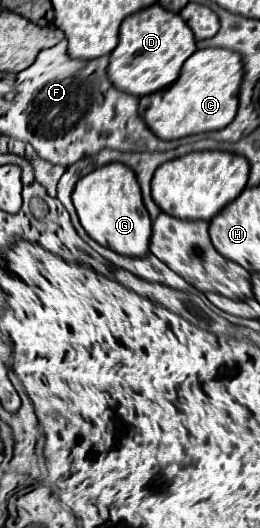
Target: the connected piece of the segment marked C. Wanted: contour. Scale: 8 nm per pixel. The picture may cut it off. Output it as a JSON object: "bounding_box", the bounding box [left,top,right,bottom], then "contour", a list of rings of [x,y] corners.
{"bounding_box":[139,48,243,140],"contour":[[[205,48],[193,52],[181,68],[181,76],[167,88],[143,96],[139,114],[163,140],[177,140],[189,134],[225,128],[237,114],[243,64],[237,52],[225,48]]]}

